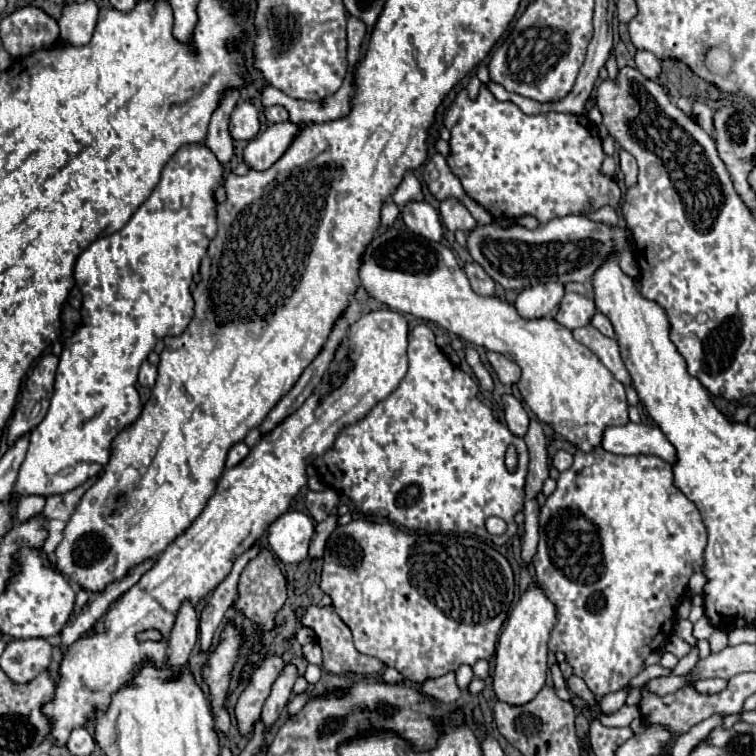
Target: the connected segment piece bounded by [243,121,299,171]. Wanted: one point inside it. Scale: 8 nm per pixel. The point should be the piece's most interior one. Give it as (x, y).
(261, 152)

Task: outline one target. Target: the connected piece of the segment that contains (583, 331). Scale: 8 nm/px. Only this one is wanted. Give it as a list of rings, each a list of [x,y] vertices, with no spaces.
[[[585,325],[581,329],[573,329],[571,333],[573,333],[573,337],[579,343],[589,347],[601,359],[601,363],[615,375],[615,379],[619,379],[623,385],[631,383],[631,377],[629,377],[629,373],[625,369],[625,363],[621,359],[619,345],[617,345],[615,339],[605,337],[599,329],[593,329],[593,325]]]

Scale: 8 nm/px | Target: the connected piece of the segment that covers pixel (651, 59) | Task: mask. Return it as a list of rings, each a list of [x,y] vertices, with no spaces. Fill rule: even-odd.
[[[637,51],[635,55],[635,67],[639,73],[643,73],[647,79],[657,79],[661,73],[661,61],[649,53],[649,51]]]

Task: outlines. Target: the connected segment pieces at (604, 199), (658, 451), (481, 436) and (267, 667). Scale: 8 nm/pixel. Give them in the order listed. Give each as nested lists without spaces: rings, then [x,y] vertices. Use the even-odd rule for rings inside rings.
[[[483,85],[477,101],[469,101],[467,91],[463,89],[453,107],[445,113],[445,127],[451,131],[451,157],[447,163],[451,171],[461,179],[465,193],[485,207],[493,217],[521,217],[533,215],[539,223],[547,223],[555,217],[577,215],[581,211],[589,211],[593,201],[593,211],[611,205],[617,207],[621,199],[621,191],[611,177],[599,173],[601,163],[605,159],[601,149],[601,139],[597,135],[597,125],[585,115],[569,115],[569,113],[539,113],[539,115],[525,115],[513,103],[497,101],[491,91]]]
[[[627,423],[619,427],[605,427],[601,447],[615,455],[657,455],[667,463],[675,463],[675,449],[665,439],[659,427],[643,423]]]
[[[417,325],[411,331],[407,357],[409,369],[399,387],[387,399],[379,401],[361,421],[341,429],[335,445],[323,457],[313,461],[319,477],[335,491],[351,497],[363,513],[385,517],[408,530],[473,533],[491,539],[495,545],[507,543],[517,531],[515,513],[523,509],[523,485],[529,463],[525,441],[513,439],[507,425],[495,419],[491,409],[477,399],[479,385],[469,373],[447,359],[427,325]],[[509,445],[515,445],[517,449],[515,471],[505,467]],[[491,515],[497,515],[507,523],[505,535],[493,537],[485,531],[485,519]]]
[[[267,657],[253,669],[247,687],[235,705],[239,731],[243,735],[247,735],[253,723],[259,719],[263,703],[269,697],[269,689],[273,687],[273,681],[277,681],[277,677],[281,675],[281,669],[285,669],[281,657]]]

